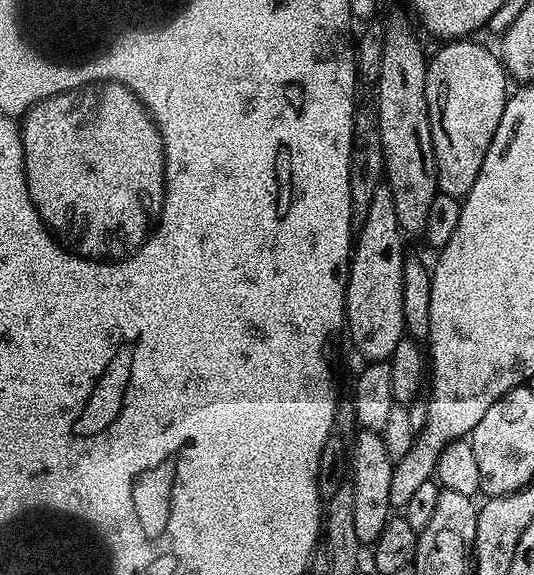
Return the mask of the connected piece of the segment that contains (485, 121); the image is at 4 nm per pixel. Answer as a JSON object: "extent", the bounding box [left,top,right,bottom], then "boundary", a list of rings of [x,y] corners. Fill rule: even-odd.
{"extent":[426,39,508,199],"boundary":[[[459,39],[457,41],[447,41],[441,46],[443,49],[438,54],[429,58],[426,66],[426,94],[428,95],[428,115],[432,123],[432,147],[434,148],[434,158],[436,159],[436,171],[438,172],[438,192],[444,195],[452,195],[459,199],[465,199],[468,191],[472,191],[472,183],[476,183],[476,175],[480,175],[480,167],[484,167],[484,155],[488,155],[488,147],[492,143],[492,135],[496,135],[496,127],[500,127],[500,115],[504,115],[504,107],[508,96],[506,81],[508,74],[505,65],[502,64],[499,54],[490,49],[485,49],[482,45],[477,45],[474,39]]]}

